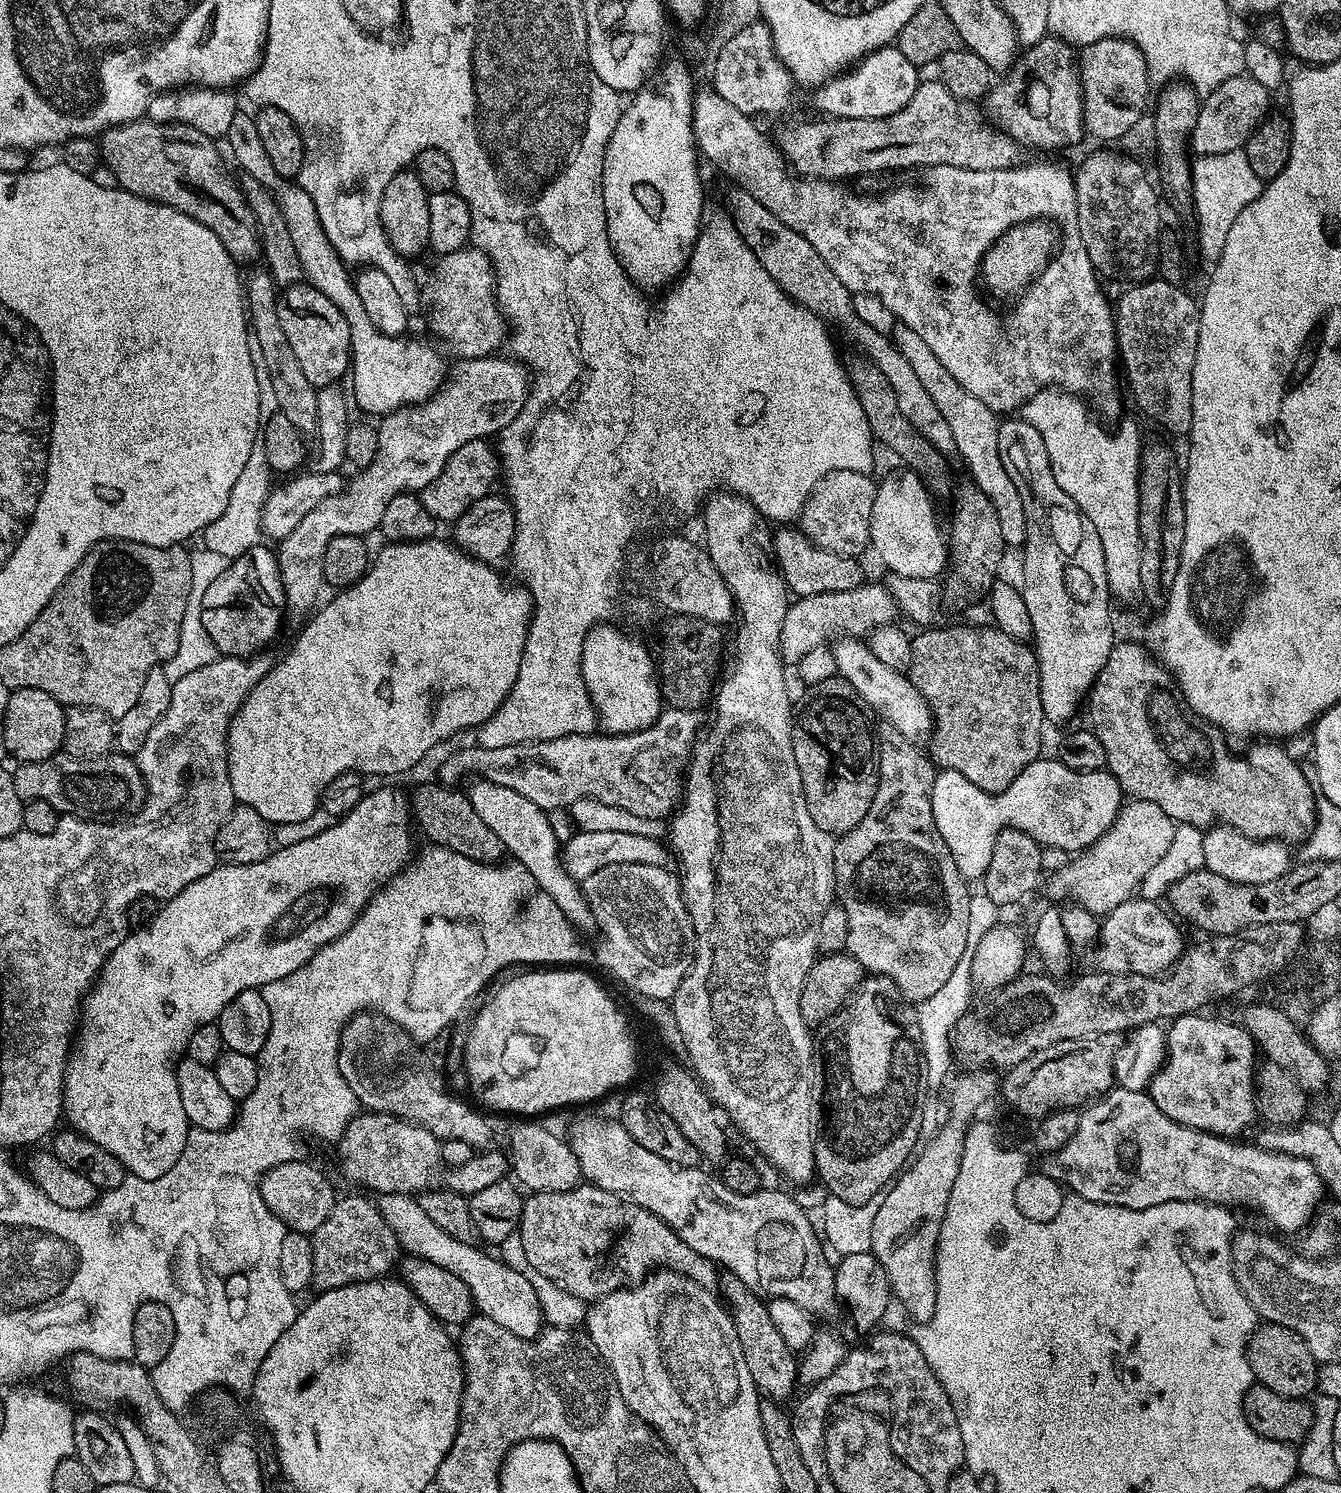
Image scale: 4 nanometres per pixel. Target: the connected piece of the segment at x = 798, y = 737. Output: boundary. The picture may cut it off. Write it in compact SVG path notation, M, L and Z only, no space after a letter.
M829 678L807 689L792 722L792 749L810 818L829 834L854 830L872 809L880 781L878 744L868 725L869 709L844 680Z

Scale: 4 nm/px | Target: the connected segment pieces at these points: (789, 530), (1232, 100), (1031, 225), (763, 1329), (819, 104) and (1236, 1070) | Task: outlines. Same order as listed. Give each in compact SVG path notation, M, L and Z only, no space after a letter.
M780 526L776 532L775 567L784 578L789 593L797 597L813 596L814 594L831 594L834 591L854 590L865 583L864 568L855 556L834 554L830 550L822 550L813 544L799 527Z
M1247 74L1226 78L1222 86L1203 97L1190 137L1191 151L1197 157L1241 151L1250 134L1269 115L1268 96L1270 90L1262 86L1262 82L1254 82L1254 78Z
M1027 220L1025 224L1006 230L1006 234L996 237L996 243L984 254L984 263L980 265L980 276L988 283L992 292L1000 296L1012 296L1023 293L1024 289L1043 272L1058 248L1058 228L1055 223L1046 220Z
M731 1274L719 1277L718 1288L724 1291L723 1299L730 1309L732 1321L736 1324L736 1333L742 1346L742 1354L746 1358L746 1370L750 1370L750 1378L765 1393L769 1392L776 1400L784 1400L796 1388L798 1381L798 1360L794 1350L782 1342L782 1334L774 1330L774 1322L770 1322L767 1303L753 1289Z
M879 48L815 89L816 108L820 111L817 113L838 120L886 118L890 114L898 114L898 110L914 98L914 90L922 82L922 76L916 72L919 72L917 65L912 64L899 48Z
M1200 1015L1177 1016L1167 1025L1164 1062L1149 1081L1146 1091L1154 1106L1158 1106L1166 1118L1187 1128L1213 1132L1215 1136L1236 1138L1239 1137L1239 1132L1246 1131L1258 1120L1254 1083L1258 1067L1257 1043L1240 1022L1231 1024L1228 1020L1215 1020L1212 1016Z

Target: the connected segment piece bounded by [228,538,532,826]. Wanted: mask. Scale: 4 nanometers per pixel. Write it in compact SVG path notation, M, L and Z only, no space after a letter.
M429 538L426 540L401 540L385 543L380 553L375 553L368 573L357 584L337 591L328 605L315 609L312 621L300 632L292 649L273 666L250 690L250 694L236 711L228 727L228 769L230 782L239 803L250 806L262 814L269 825L279 826L290 822L302 822L321 807L320 797L327 784L339 775L357 772L369 776L396 776L408 772L431 748L443 740L464 732L467 728L479 729L481 724L500 709L508 697L508 691L518 678L518 666L522 662L524 647L528 641L528 623L532 621L532 596L519 583L507 584L493 565L476 560L455 543Z

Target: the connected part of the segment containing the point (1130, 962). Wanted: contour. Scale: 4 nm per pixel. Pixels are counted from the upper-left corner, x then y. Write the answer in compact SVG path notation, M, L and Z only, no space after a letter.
M1131 898L1105 915L1098 928L1095 967L1102 972L1133 972L1143 976L1159 977L1167 973L1183 957L1186 943L1160 906L1143 898Z

